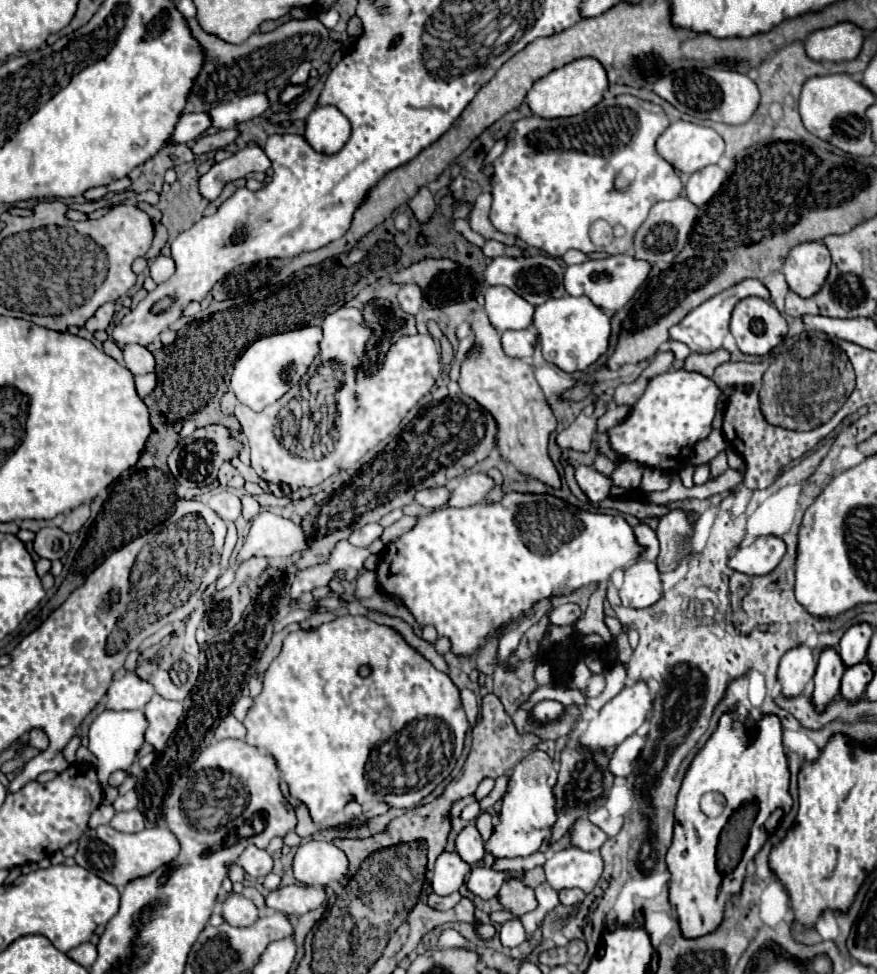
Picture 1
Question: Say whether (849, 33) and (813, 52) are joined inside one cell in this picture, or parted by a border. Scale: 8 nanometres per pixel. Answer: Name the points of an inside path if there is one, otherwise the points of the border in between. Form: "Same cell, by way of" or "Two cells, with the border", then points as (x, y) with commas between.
Same cell, by way of (832, 46)

